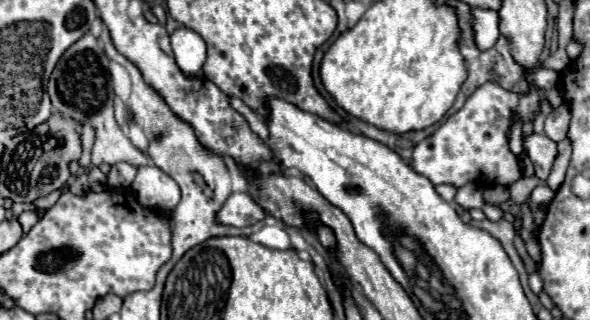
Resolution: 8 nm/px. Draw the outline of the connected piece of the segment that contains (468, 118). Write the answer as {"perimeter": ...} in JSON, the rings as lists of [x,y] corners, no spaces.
{"perimeter":[[[486,83],[480,87],[480,91],[474,91],[464,107],[450,115],[446,123],[442,123],[430,137],[420,141],[414,147],[412,155],[412,167],[428,177],[434,185],[450,183],[456,187],[462,187],[466,181],[478,181],[482,177],[488,183],[500,183],[500,185],[512,185],[522,177],[522,169],[518,163],[518,157],[514,157],[508,149],[508,129],[510,129],[510,115],[512,109],[522,117],[522,121],[530,121],[538,115],[538,93],[524,93],[516,95],[512,91],[504,91],[502,87],[496,87],[496,83]]]}

